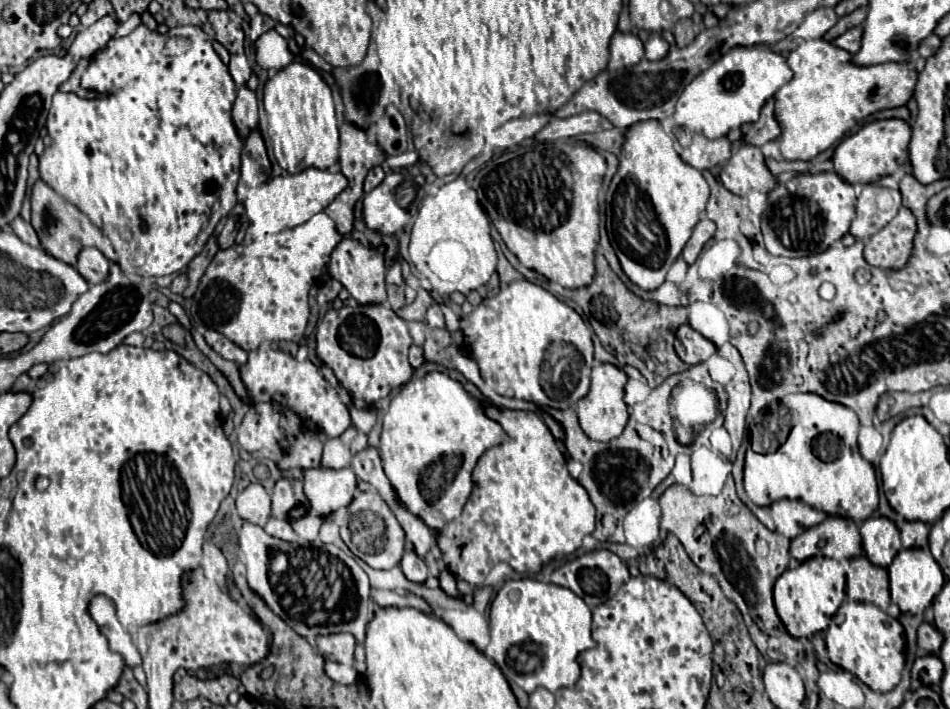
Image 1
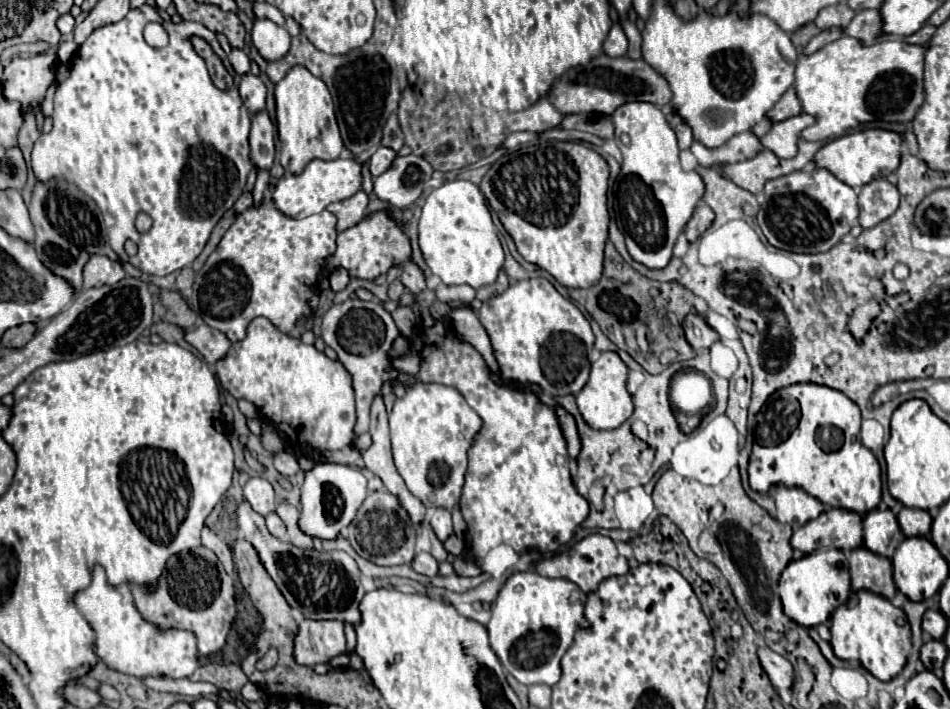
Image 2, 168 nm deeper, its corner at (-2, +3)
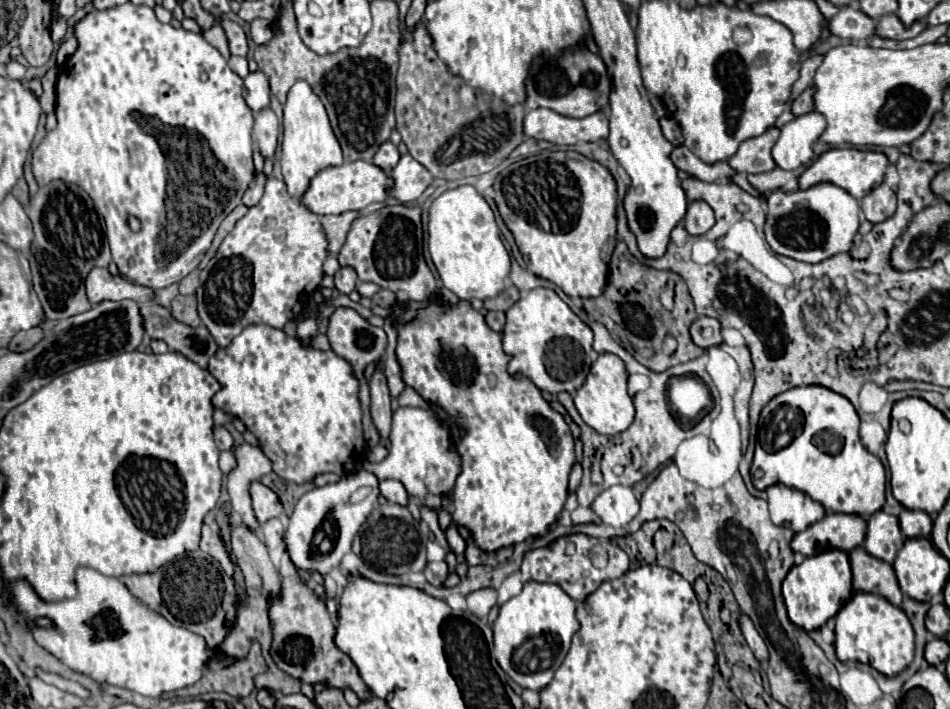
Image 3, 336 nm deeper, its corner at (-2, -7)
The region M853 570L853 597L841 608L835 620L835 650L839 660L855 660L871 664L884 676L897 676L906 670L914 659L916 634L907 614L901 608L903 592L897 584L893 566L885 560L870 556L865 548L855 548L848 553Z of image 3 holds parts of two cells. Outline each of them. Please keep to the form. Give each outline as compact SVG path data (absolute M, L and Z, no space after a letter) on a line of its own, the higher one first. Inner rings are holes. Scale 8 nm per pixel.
M863 546L853 549L848 555L853 570L854 591L883 596L894 606L901 606L903 592L891 564L870 556Z
M854 591L849 604L835 616L835 650L839 660L871 664L884 676L897 676L914 659L916 634L907 614L883 596Z

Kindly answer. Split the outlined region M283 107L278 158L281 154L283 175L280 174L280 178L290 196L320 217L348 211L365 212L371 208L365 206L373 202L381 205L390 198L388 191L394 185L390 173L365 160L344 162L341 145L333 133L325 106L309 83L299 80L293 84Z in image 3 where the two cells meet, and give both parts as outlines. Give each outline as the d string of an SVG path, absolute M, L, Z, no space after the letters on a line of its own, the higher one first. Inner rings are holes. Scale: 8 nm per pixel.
M299 80L293 84L283 107L278 150L278 158L281 154L281 168L283 168L283 175L280 174L280 178L285 182L288 194L300 200L309 189L311 179L320 170L339 166L344 163L344 159L325 106L309 83Z
M352 160L352 162L344 162L339 166L320 170L311 179L309 189L302 196L300 202L320 217L348 211L365 212L365 210L371 208L365 208L365 206L369 206L373 202L379 202L375 205L385 203L390 198L388 191L393 185L394 181L390 173L384 172L376 164L365 162L365 160Z

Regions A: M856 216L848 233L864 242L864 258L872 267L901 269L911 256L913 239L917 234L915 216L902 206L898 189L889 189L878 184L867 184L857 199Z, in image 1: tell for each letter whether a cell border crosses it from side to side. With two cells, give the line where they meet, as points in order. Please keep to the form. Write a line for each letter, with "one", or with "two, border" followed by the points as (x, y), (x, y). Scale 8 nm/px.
A: two, border (901, 205), (897, 212), (864, 242)

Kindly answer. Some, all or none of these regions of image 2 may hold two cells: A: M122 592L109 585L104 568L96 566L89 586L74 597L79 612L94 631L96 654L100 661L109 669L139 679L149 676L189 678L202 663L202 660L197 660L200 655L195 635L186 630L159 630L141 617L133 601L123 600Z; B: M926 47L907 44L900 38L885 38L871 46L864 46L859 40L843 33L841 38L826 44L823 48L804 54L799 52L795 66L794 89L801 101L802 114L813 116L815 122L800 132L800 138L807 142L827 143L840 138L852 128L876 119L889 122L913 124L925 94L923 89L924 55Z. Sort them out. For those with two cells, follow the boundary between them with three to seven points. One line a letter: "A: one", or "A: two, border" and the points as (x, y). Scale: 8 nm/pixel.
A: one
B: one

